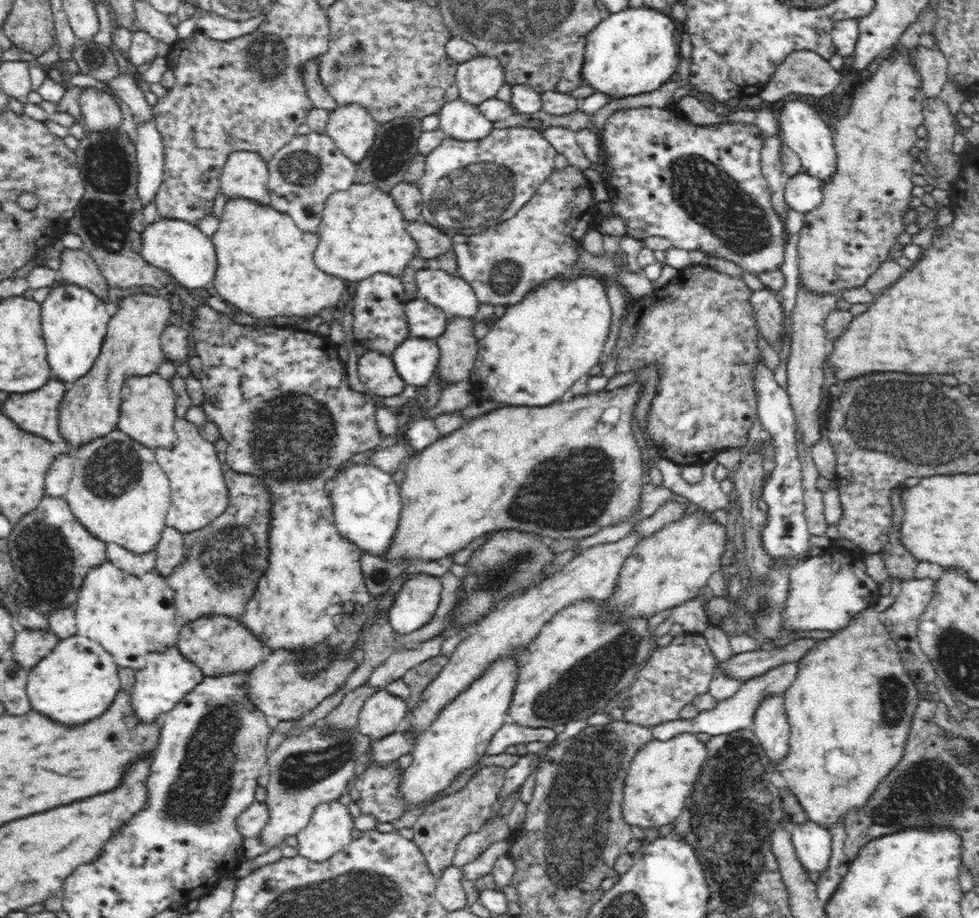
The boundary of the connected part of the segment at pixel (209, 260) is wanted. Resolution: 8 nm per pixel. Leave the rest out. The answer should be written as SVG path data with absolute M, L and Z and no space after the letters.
M162 218L144 228L141 240L144 260L157 269L170 272L184 290L197 290L212 285L217 270L216 248L210 237L188 221Z

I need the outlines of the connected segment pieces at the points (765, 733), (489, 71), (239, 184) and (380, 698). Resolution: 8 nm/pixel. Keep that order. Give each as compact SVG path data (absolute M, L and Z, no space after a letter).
M784 693L764 696L754 714L753 724L754 735L763 746L772 768L774 760L782 760L789 750L790 724Z
M480 55L457 65L455 86L462 100L479 104L494 98L507 76L500 59L494 55Z
M240 149L231 152L225 160L219 183L227 198L248 197L258 203L271 204L268 190L268 162L256 151Z
M382 689L366 700L356 728L361 734L377 741L396 733L400 722L407 714L406 699L394 696L386 689Z

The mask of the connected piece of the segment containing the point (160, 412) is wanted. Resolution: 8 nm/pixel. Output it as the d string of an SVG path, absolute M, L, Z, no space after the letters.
M160 374L130 375L121 388L121 407L117 428L148 448L171 449L177 443L175 402L176 395L170 381L166 381Z

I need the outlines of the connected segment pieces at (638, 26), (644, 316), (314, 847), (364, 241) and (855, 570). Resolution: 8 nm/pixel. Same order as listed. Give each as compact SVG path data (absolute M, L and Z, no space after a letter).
M648 6L628 7L610 13L587 36L583 62L584 82L595 88L595 92L603 92L613 98L636 96L660 88L678 70L682 60L682 36L676 32L676 28L676 22L668 14Z
M717 272L716 280L708 280L708 290L702 284L702 288L698 288L696 284L696 276L686 284L666 284L666 288L654 291L650 296L644 296L642 300L636 300L630 304L628 314L622 318L622 326L620 326L620 336L618 336L618 344L616 347L616 370L618 372L640 372L640 362L656 362L658 366L658 394L652 400L650 412L648 412L648 420L646 420L646 434L650 436L650 440L658 446L659 453L668 460L679 465L702 465L704 462L710 461L718 452L722 450L743 447L748 442L748 430L752 428L752 424L759 419L757 413L757 396L755 388L753 388L754 377L754 360L756 360L759 348L755 345L758 338L758 327L754 314L754 307L750 305L750 298L754 294L744 283L741 276L731 277L728 274Z
M337 800L320 804L308 824L296 833L299 856L324 862L343 850L352 840L353 818L349 808Z
M354 182L326 199L317 232L319 244L314 254L315 264L320 270L352 284L376 273L400 277L417 251L417 243L406 227L407 221L390 193L374 183Z
M822 554L808 557L798 561L788 571L789 585L785 607L783 608L781 623L784 630L826 630L826 632L838 632L847 627L852 618L858 613L871 608L878 598L881 598L880 587L873 578L865 571L865 564L856 560L853 564L842 564L843 554Z

